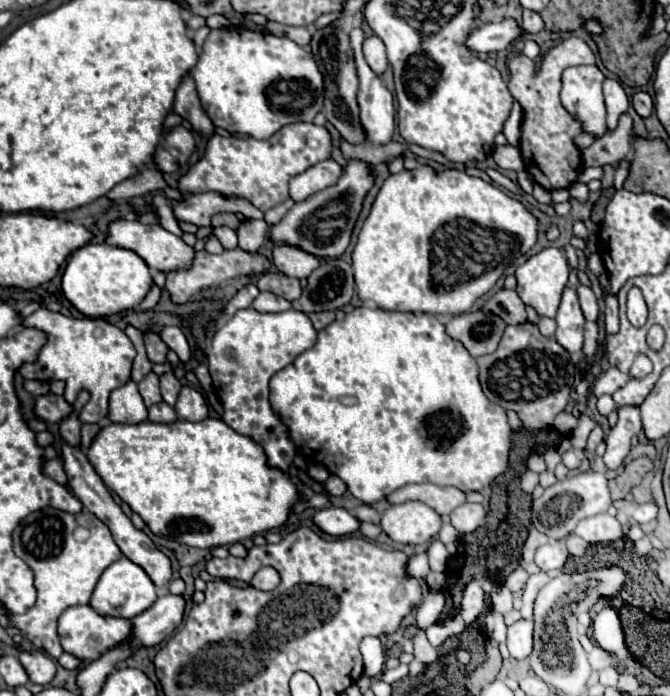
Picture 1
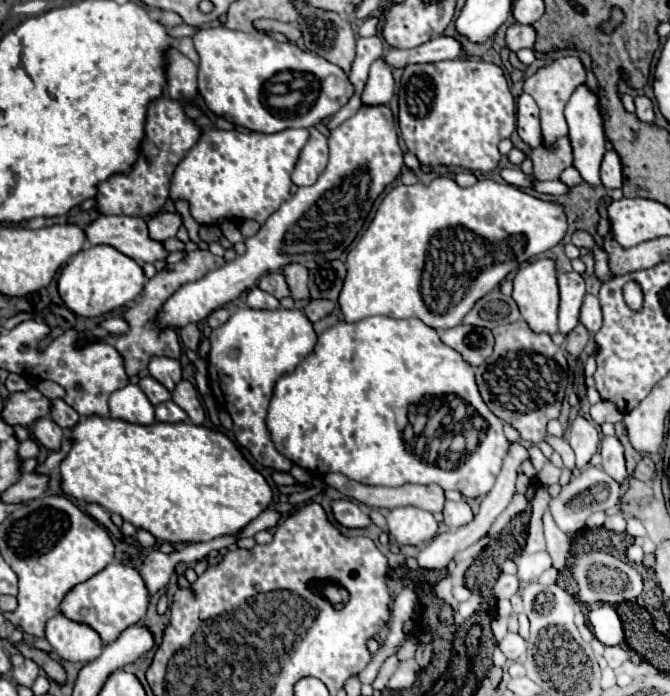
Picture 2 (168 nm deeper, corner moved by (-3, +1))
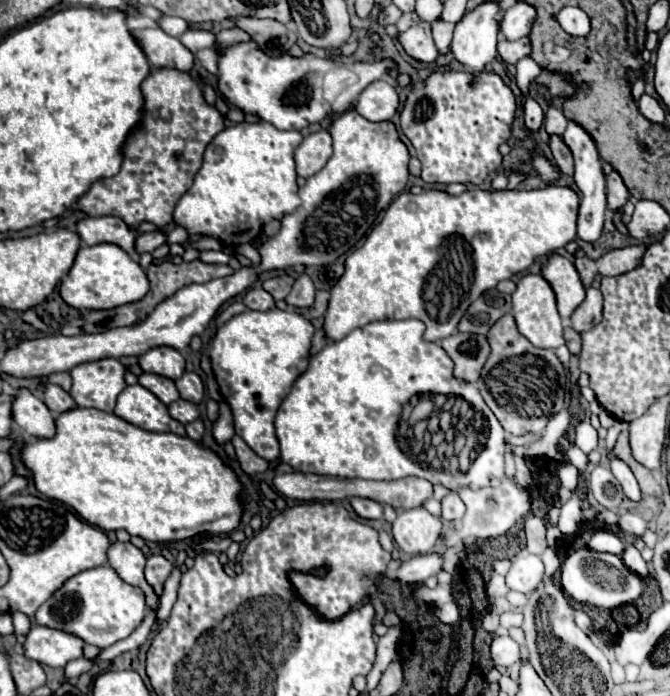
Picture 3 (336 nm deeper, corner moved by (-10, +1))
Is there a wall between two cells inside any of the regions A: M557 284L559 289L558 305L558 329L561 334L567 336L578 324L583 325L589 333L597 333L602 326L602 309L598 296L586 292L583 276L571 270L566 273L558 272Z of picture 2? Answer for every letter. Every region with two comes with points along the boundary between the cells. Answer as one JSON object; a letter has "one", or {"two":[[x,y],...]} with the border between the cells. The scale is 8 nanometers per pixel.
{"A":{"two":[[586,292],[578,312],[579,323]]}}

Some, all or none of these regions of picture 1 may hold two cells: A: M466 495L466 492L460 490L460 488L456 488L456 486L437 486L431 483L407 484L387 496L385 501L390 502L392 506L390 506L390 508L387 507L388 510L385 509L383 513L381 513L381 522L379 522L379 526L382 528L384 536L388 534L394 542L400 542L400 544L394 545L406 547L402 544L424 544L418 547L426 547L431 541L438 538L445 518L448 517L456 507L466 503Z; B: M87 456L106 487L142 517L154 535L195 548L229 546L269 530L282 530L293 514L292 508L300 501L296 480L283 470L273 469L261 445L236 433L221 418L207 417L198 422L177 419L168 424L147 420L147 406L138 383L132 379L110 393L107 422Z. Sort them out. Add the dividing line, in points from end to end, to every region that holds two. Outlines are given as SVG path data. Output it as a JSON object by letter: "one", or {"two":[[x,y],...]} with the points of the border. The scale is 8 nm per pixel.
{"A":{"two":[[392,504],[409,499],[423,501],[444,518]]},"B":{"two":[[146,418],[138,423],[107,422]]}}

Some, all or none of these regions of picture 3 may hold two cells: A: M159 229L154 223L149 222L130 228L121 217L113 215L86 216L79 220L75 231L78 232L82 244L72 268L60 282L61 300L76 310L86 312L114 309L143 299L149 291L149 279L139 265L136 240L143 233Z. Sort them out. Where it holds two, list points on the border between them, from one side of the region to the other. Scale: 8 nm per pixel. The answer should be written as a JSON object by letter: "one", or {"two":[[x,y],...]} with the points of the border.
{"A":{"two":[[82,243],[97,244],[109,242],[117,244],[137,260]]}}

